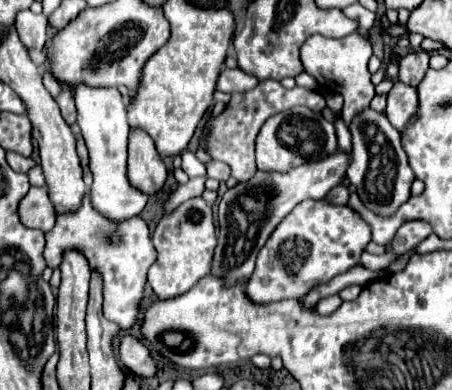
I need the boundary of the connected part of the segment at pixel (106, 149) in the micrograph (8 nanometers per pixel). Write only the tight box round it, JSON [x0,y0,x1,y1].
[75,84,149,220]

